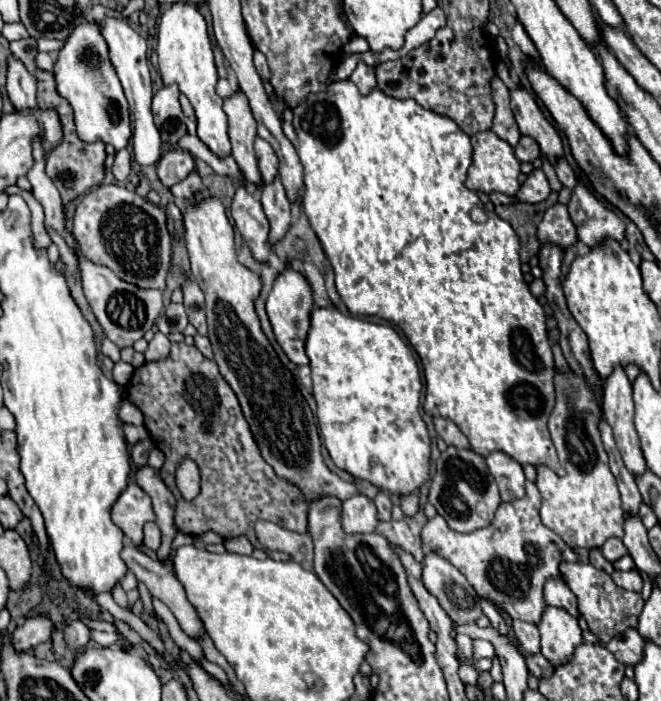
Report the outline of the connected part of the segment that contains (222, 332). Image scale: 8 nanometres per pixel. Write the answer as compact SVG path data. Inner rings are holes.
M209 198L197 206L189 206L183 222L191 276L201 286L207 302L205 310L215 362L221 376L239 398L241 410L263 460L279 478L297 486L305 502L315 502L321 496L337 496L339 500L347 500L357 494L357 488L363 496L375 498L379 488L363 480L355 480L357 486L349 484L333 474L323 462L315 416L297 388L293 374L281 364L277 352L261 330L261 322L255 312L255 300L261 292L261 278L237 262L235 232L225 216L223 204L217 198Z

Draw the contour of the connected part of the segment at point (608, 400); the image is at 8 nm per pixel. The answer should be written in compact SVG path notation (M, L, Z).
M615 366L613 372L605 380L605 398L603 398L603 418L613 428L613 438L623 456L623 462L631 474L645 472L645 458L639 446L637 430L633 426L633 398L631 398L631 382L621 366Z

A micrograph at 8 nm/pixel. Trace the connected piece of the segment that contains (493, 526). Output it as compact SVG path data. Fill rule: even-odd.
M525 482L525 496L507 504L499 504L495 518L489 526L475 530L471 534L455 532L447 526L441 516L431 518L423 532L423 544L449 560L459 568L469 584L475 588L477 596L489 604L503 608L513 620L525 620L537 624L543 610L543 584L549 578L559 578L559 562L587 562L585 556L575 554L559 534L551 532L539 518L541 494L533 482Z

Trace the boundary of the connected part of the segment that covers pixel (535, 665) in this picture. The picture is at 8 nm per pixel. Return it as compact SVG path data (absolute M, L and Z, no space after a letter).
M535 654L535 656L525 656L525 660L527 660L527 668L529 668L529 672L533 674L533 676L537 676L539 680L541 678L547 678L547 676L551 676L553 674L553 666L551 666L551 662L543 656L543 654Z

